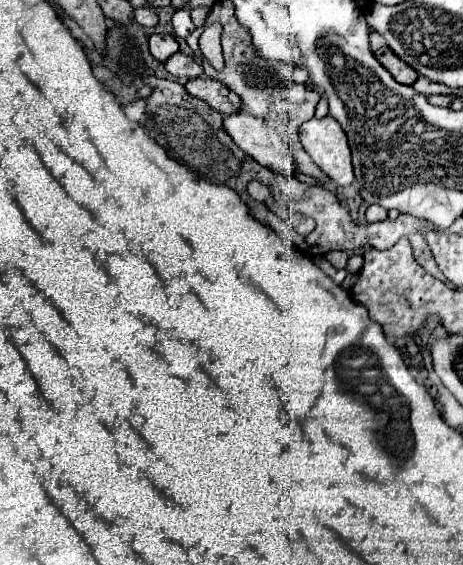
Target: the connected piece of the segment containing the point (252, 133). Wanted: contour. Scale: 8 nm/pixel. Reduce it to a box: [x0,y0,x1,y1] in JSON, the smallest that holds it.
[224,112,298,178]

